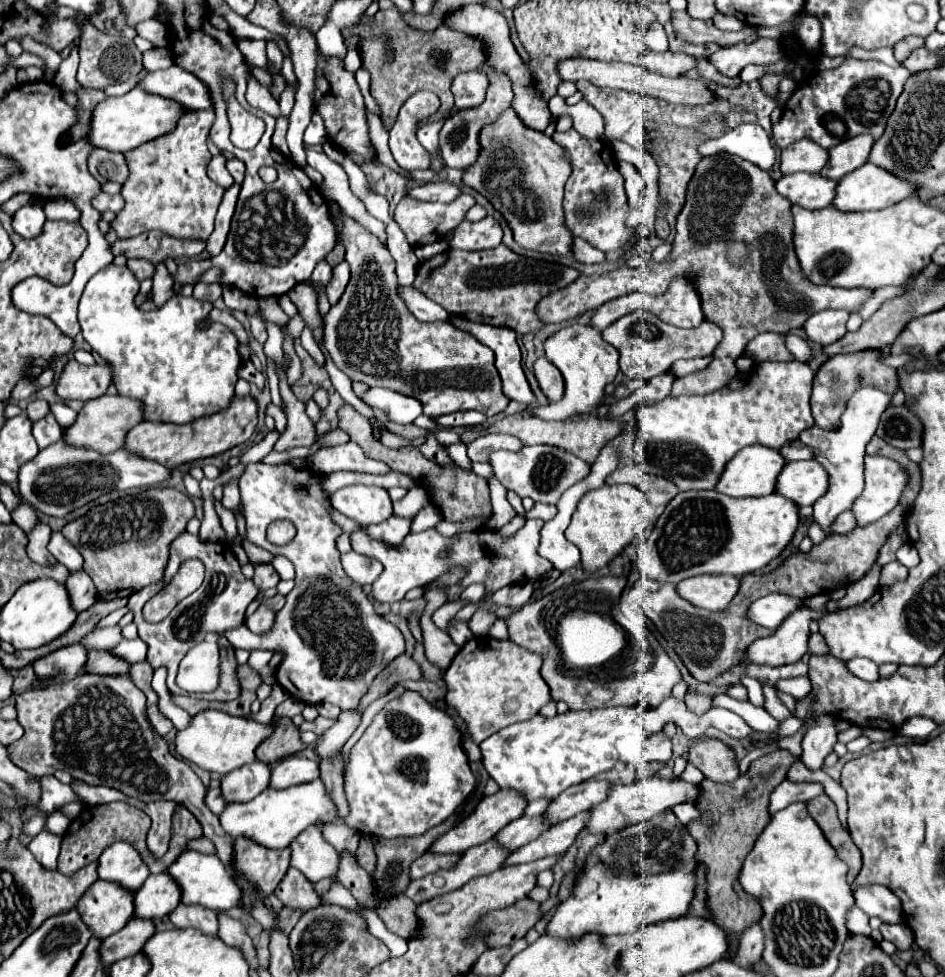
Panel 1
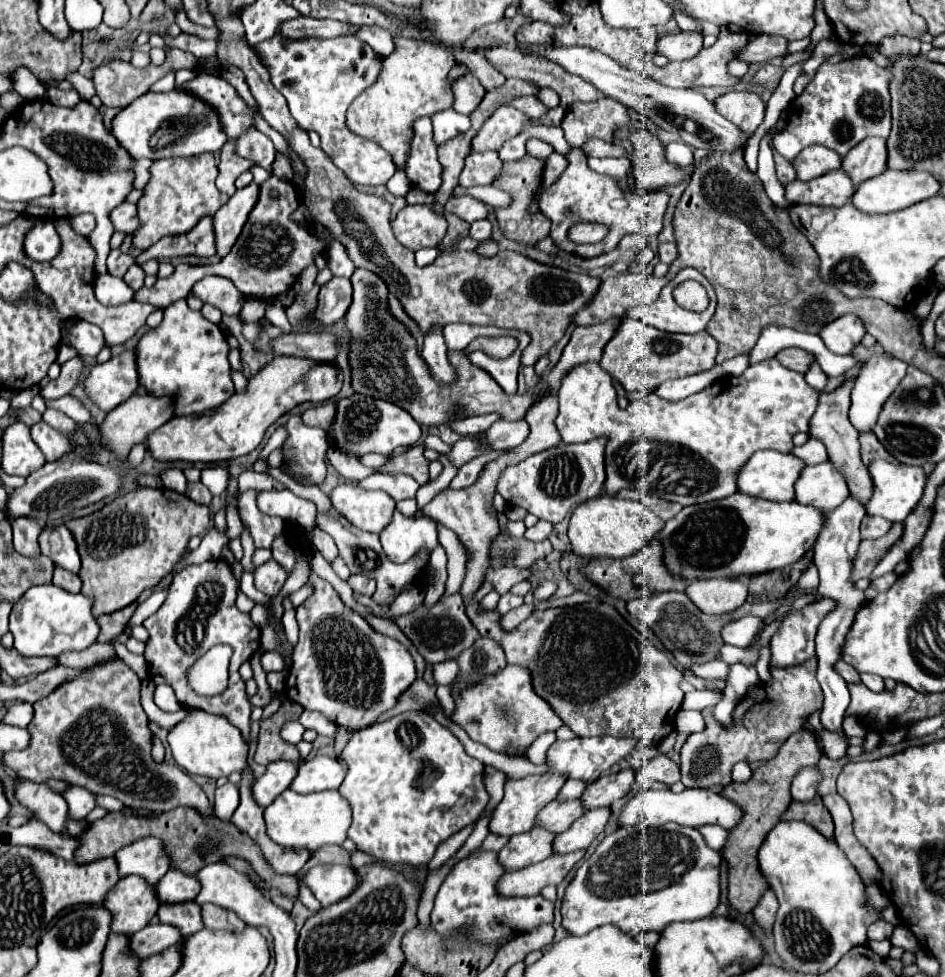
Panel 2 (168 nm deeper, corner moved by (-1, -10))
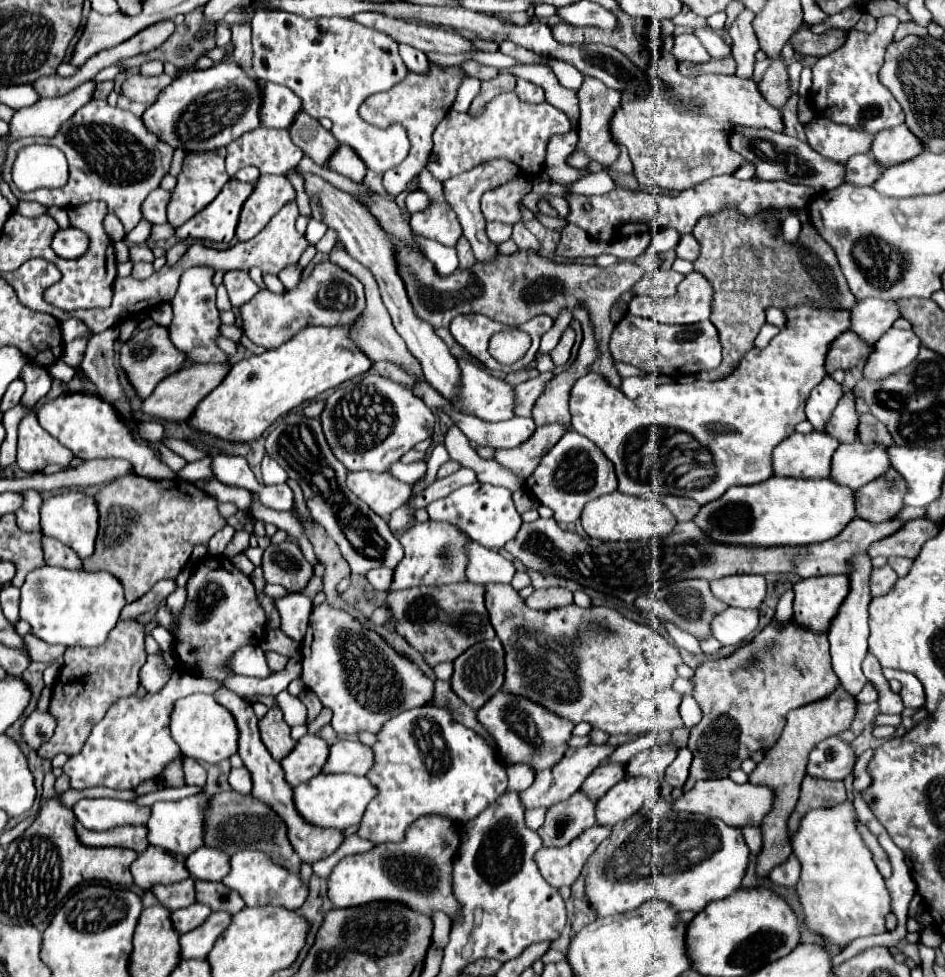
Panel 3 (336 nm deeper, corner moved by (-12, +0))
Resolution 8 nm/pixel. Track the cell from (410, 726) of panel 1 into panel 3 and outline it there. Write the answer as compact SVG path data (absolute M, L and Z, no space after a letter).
M423 706L401 712L399 716L387 720L377 736L379 742L373 746L375 766L369 770L367 778L379 790L379 794L367 806L357 832L361 838L369 838L373 844L403 840L407 826L427 814L443 814L459 824L465 824L483 812L507 788L507 772L501 758L491 752L477 732L455 722L445 708Z

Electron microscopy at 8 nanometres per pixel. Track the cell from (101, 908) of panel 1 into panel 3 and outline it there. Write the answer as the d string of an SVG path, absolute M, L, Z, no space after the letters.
M153 846L131 864L131 874L143 890L149 890L153 884L173 884L189 878L185 856L169 856L169 852L161 852L161 848Z

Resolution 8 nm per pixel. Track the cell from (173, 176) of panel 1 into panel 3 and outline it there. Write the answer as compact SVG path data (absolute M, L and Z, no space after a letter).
M213 152L189 154L185 170L179 174L179 182L177 182L175 190L173 190L173 198L171 198L169 208L167 208L169 224L173 228L177 228L177 226L185 224L189 218L193 218L193 214L201 212L221 192L221 188L225 186L227 180L229 180L229 174L225 170L225 160L221 156L217 156Z

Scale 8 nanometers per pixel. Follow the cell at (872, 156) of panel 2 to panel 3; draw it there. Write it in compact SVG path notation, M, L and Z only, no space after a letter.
M905 124L877 132L871 148L871 156L885 168L907 162L921 152L925 152L925 146L921 144L921 140L913 138L913 132L909 132Z

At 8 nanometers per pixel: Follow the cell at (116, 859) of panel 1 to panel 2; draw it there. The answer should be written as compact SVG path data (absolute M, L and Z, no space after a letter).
M142 838L124 846L116 852L116 862L120 878L136 874L150 886L156 886L170 868L170 860L162 852L162 842L158 842L158 838Z

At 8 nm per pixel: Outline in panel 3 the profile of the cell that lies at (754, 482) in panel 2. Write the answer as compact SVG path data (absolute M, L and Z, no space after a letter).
M799 434L785 438L773 452L775 476L791 478L827 478L831 472L831 458L839 440L823 434Z

